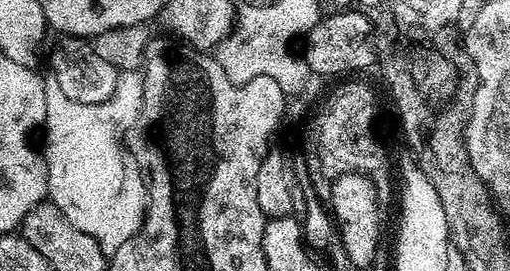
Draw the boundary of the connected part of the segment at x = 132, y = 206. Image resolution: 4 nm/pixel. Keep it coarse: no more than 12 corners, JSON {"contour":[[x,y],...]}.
{"contour":[[142,75],[102,104],[46,83],[49,202],[112,253],[146,216],[126,132]]}

